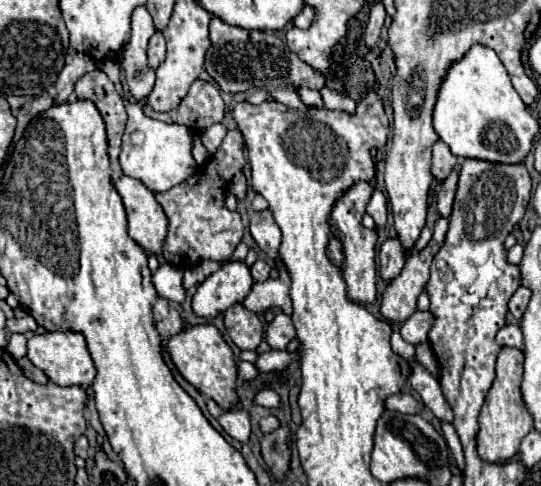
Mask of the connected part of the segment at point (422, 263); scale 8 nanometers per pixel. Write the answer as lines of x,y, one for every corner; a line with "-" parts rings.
440,217
434,225
434,235
432,235
432,241
428,243
426,249
422,249
418,255
412,255
406,259
406,265
402,269
402,273
392,281
388,283
384,295
382,295
382,303
380,303
380,313
382,317
392,323
392,325
402,325
404,321
408,321
408,317
416,311
416,301
420,297
420,293
424,291
426,283
428,283
428,277
430,277
430,263
434,259
434,255
438,253
438,249
444,245
444,239
446,239
446,233
448,233
448,219

